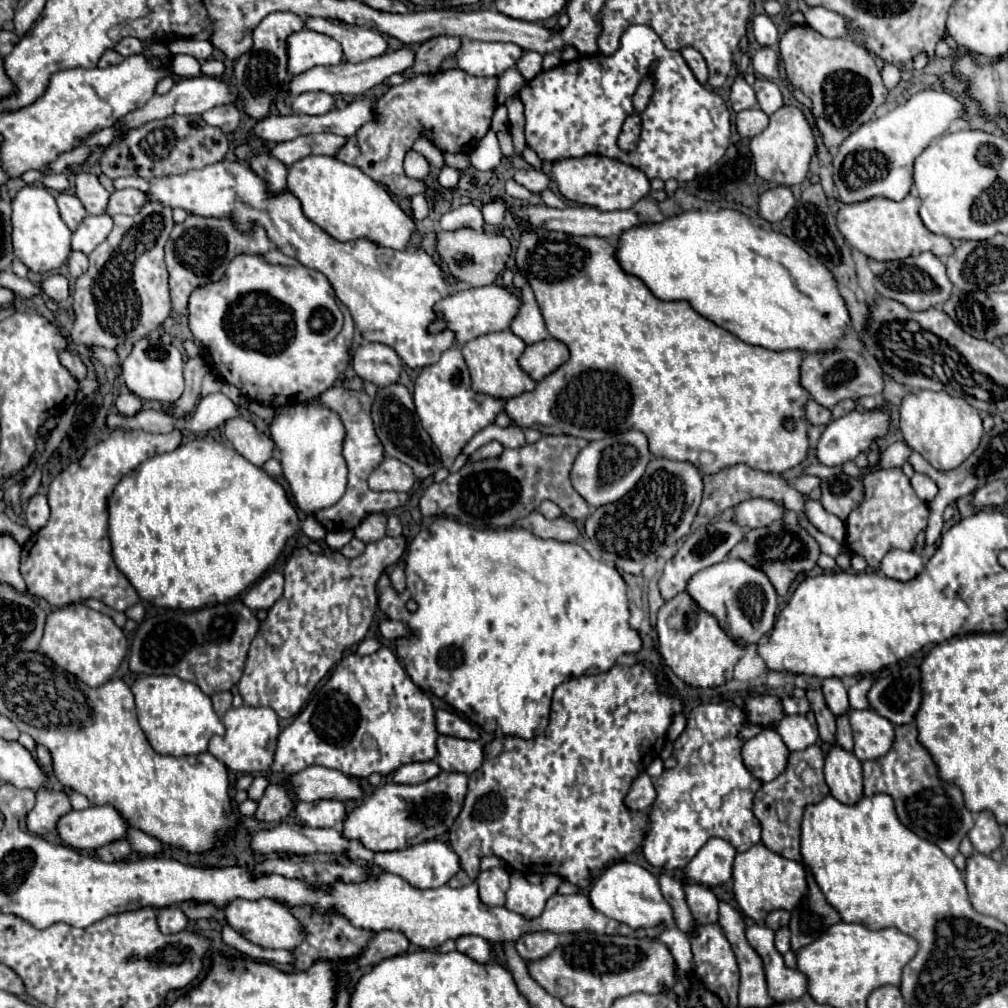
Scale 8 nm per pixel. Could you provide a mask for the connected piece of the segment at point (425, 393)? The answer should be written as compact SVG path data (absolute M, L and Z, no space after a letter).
M452 346L440 356L436 364L422 368L422 372L418 374L414 384L414 404L424 430L430 434L432 442L442 454L444 466L452 466L452 462L470 442L470 438L486 426L494 424L496 416L504 412L506 398L494 398L488 394L474 392L466 360L460 348Z

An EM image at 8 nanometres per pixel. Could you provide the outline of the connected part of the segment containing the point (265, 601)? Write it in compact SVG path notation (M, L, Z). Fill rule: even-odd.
M270 572L270 576L262 576L242 600L250 610L268 610L280 598L282 588L284 576L280 572Z

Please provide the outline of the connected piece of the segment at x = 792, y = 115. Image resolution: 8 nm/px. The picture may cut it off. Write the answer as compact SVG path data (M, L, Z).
M782 106L770 116L768 128L750 140L750 152L760 178L780 186L802 184L808 176L810 160L816 154L814 130L798 106Z

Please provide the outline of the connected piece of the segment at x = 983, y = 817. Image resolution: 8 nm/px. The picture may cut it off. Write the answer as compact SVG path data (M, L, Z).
M990 810L978 812L974 828L968 832L968 838L974 846L974 850L980 854L986 854L986 856L992 854L996 848L1000 848L1002 832L1000 832L1000 826Z

